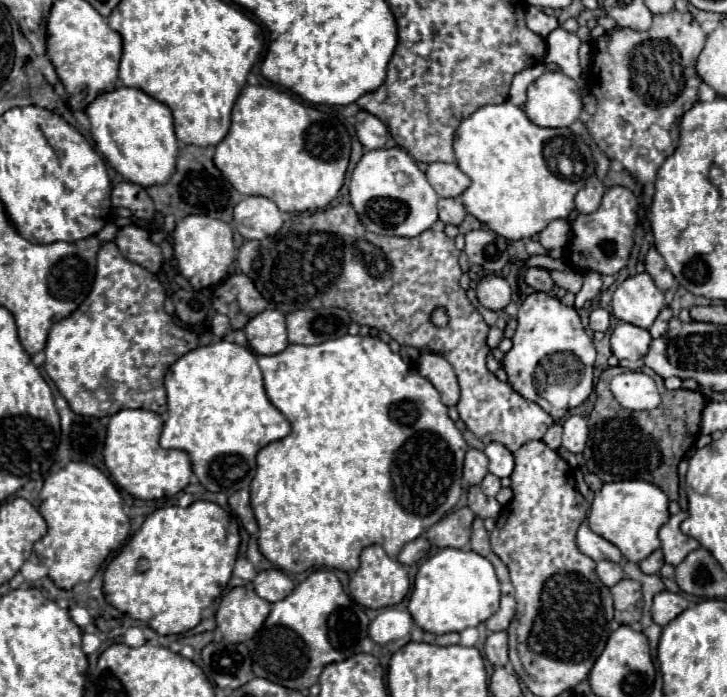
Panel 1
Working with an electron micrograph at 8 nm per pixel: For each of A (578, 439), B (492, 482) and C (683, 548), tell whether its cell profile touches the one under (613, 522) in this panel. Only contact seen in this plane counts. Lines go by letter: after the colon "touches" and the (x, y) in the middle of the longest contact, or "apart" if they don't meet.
A: apart
B: apart
C: touches (659, 530)

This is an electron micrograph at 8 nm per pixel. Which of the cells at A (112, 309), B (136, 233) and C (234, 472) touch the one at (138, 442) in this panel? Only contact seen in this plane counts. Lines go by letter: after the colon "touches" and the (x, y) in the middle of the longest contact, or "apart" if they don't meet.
A: touches (137, 408)
B: apart
C: touches (175, 448)

